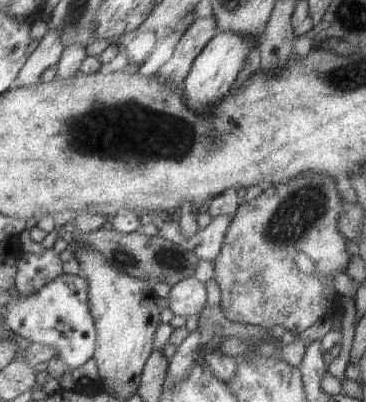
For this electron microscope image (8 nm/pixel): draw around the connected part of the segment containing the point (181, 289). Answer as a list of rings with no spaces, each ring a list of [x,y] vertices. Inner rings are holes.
[[[196,276],[188,277],[171,287],[167,295],[170,301],[168,308],[173,311],[174,315],[186,318],[189,315],[199,315],[205,307],[208,292],[205,284]]]

